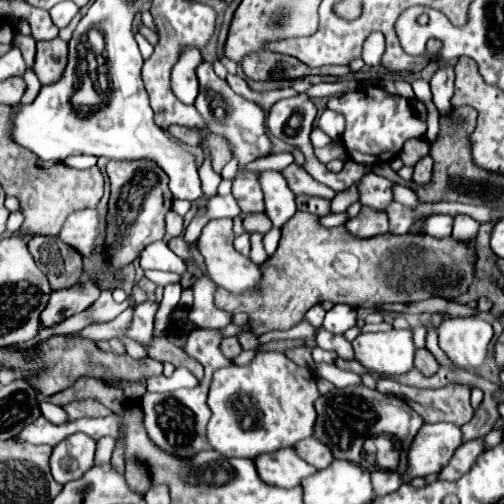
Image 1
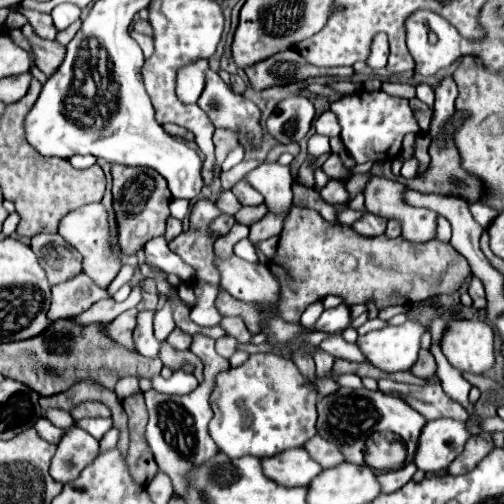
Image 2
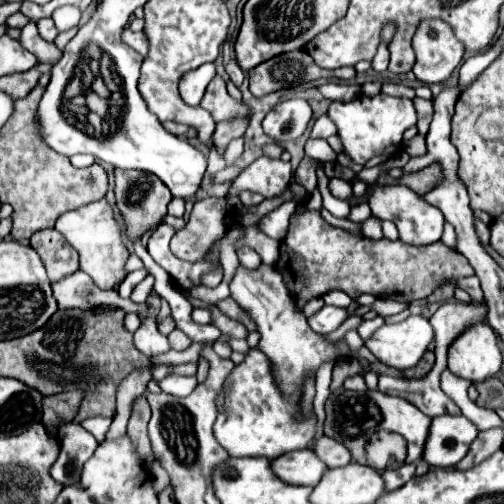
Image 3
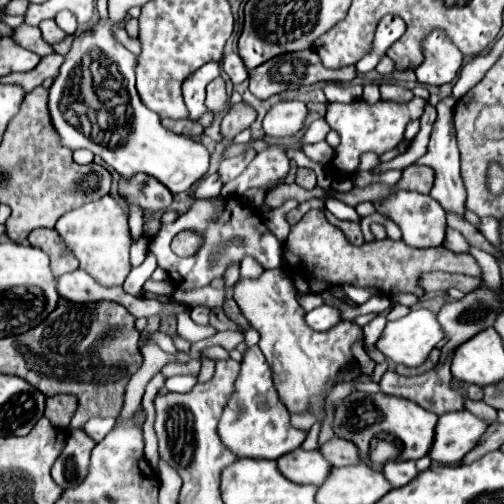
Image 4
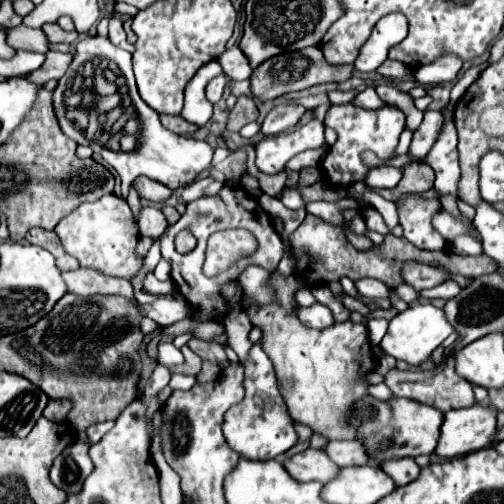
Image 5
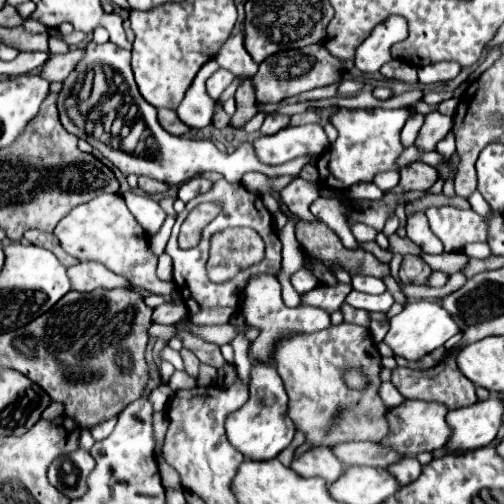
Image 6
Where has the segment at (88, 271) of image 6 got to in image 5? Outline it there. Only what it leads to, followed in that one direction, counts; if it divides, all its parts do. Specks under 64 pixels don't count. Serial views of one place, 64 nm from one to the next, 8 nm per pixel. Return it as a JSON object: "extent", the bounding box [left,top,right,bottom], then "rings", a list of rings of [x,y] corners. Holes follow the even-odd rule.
{"extent":[64,268,138,304],"rings":[[[76,268],[76,270],[70,270],[70,272],[64,272],[64,282],[68,284],[68,292],[72,294],[78,294],[78,296],[90,296],[90,294],[122,294],[126,298],[130,298],[134,304],[138,304],[134,300],[134,290],[132,290],[132,282],[130,280],[124,280],[124,278],[114,278],[114,276],[106,276],[94,268]]]}

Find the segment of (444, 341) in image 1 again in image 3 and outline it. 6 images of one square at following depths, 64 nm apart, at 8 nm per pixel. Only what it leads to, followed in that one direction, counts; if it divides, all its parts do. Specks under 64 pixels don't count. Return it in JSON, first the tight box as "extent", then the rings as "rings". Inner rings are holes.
{"extent":[448,324,502,382],"rings":[[[478,324],[478,328],[468,328],[456,344],[452,344],[448,352],[448,368],[452,374],[466,378],[470,382],[484,382],[492,376],[496,376],[502,368],[502,352],[498,348],[498,336],[488,324]]]}

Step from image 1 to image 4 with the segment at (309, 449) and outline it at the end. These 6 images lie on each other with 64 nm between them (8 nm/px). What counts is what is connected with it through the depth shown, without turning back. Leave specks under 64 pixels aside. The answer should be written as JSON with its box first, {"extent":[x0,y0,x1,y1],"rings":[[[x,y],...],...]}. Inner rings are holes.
{"extent":[318,438,362,468],"rings":[[[332,438],[326,444],[322,444],[318,450],[324,454],[324,458],[334,468],[350,466],[350,464],[360,464],[362,462],[358,446],[354,442],[350,442],[350,440],[344,440],[344,438]]]}

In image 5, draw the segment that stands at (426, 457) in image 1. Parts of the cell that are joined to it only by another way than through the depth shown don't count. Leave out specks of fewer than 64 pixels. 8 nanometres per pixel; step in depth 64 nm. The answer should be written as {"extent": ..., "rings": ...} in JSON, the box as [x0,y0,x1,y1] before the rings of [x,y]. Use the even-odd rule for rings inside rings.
{"extent":[436,404,496,458],"rings":[[[474,404],[444,414],[442,436],[436,454],[456,458],[486,448],[496,434],[496,410],[490,404]]]}

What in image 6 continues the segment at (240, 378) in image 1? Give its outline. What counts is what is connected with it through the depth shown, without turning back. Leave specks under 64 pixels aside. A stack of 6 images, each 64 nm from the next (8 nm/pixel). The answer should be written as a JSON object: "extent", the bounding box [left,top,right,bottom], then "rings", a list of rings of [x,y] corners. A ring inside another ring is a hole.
{"extent":[226,368,296,460],"rings":[[[252,368],[250,400],[228,416],[226,434],[230,444],[240,450],[248,460],[276,458],[294,438],[296,426],[288,416],[288,394],[276,368]]]}

